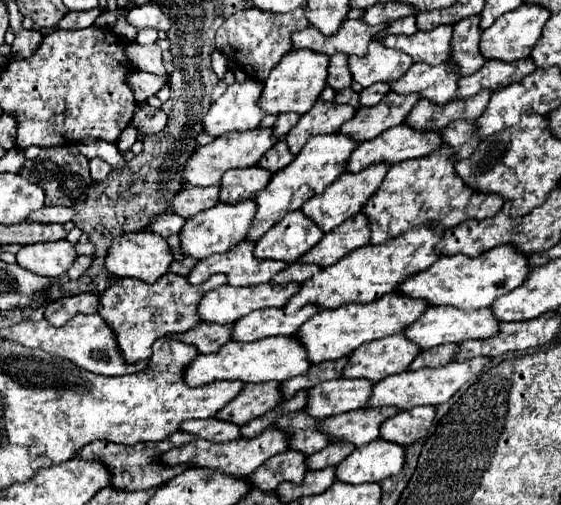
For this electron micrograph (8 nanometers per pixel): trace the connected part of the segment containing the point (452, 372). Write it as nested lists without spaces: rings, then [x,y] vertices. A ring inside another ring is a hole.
[[[473,357],[471,361],[453,361],[445,367],[435,367],[435,369],[417,369],[417,371],[403,371],[399,375],[391,375],[379,383],[375,383],[373,393],[369,397],[369,401],[365,403],[365,407],[383,407],[383,405],[391,405],[397,407],[401,411],[413,409],[417,405],[441,405],[447,403],[457,391],[459,387],[463,387],[471,377],[475,377],[483,365],[489,361],[489,357]]]

